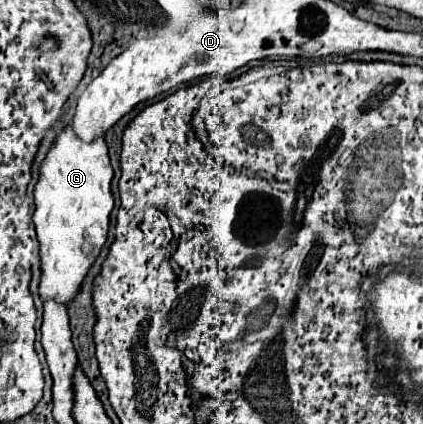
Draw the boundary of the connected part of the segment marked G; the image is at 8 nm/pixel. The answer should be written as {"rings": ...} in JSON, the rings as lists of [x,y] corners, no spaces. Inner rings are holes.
{"rings":[[[73,124],[65,126],[61,134],[51,144],[45,160],[39,166],[39,180],[35,184],[35,212],[33,222],[37,230],[37,240],[41,244],[41,300],[57,300],[57,302],[69,302],[77,292],[85,278],[85,272],[95,262],[95,256],[99,256],[101,246],[107,240],[109,230],[109,214],[113,210],[113,194],[111,194],[111,178],[113,168],[109,164],[109,150],[105,138],[95,138],[93,142],[85,142],[77,138],[73,132]]]}

